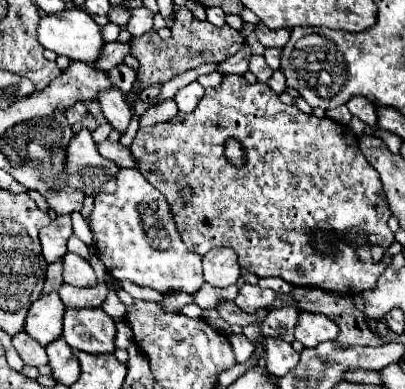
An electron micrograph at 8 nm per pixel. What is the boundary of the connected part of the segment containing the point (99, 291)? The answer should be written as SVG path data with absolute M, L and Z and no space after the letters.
M92 254L89 262L99 265L98 284L92 288L78 288L78 286L70 286L70 284L62 284L58 294L66 306L100 308L102 302L106 300L106 296L108 296L107 270L97 254Z

